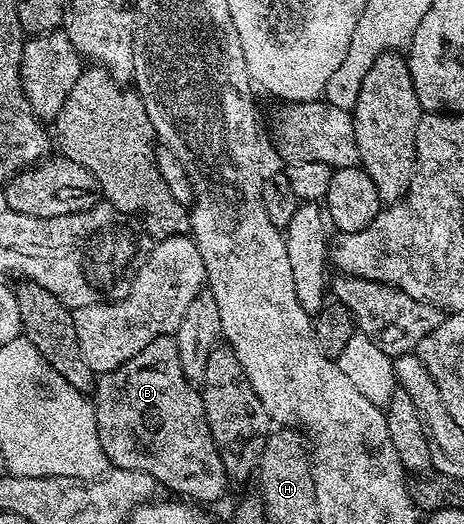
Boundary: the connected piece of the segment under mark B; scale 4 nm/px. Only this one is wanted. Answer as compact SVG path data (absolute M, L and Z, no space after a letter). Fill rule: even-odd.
M176 337L151 340L151 344L143 348L143 352L131 356L131 360L127 360L119 368L100 375L95 382L95 409L99 444L110 467L147 472L147 476L154 478L164 489L166 486L167 489L174 490L177 493L174 495L193 504L217 502L224 496L225 489L230 489L231 483L223 468L223 460L219 460L219 452L207 424L201 391L187 380L187 376L183 376Z

